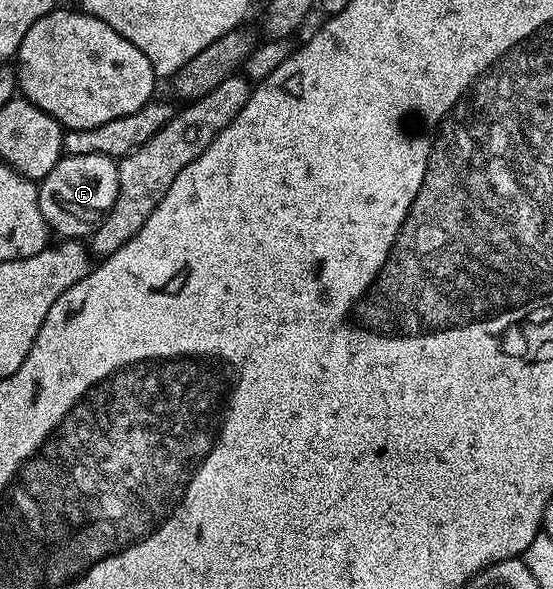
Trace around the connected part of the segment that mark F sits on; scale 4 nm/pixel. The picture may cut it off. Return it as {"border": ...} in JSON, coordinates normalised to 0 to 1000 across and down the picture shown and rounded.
{"border":[[[119,263],[108,267],[105,277],[81,297],[76,307],[69,309],[71,350],[74,365],[85,374],[87,384],[99,389],[114,406],[150,406],[170,396],[172,384],[186,374],[186,363],[195,362],[212,338],[215,323],[215,282],[210,268],[190,263]]]}

